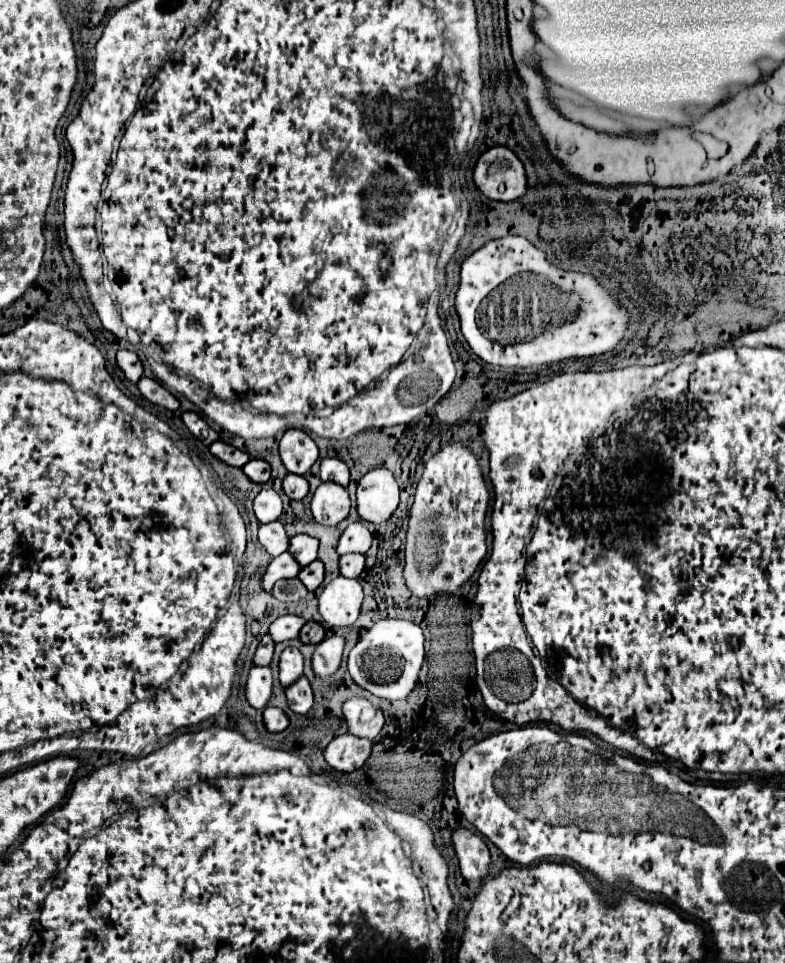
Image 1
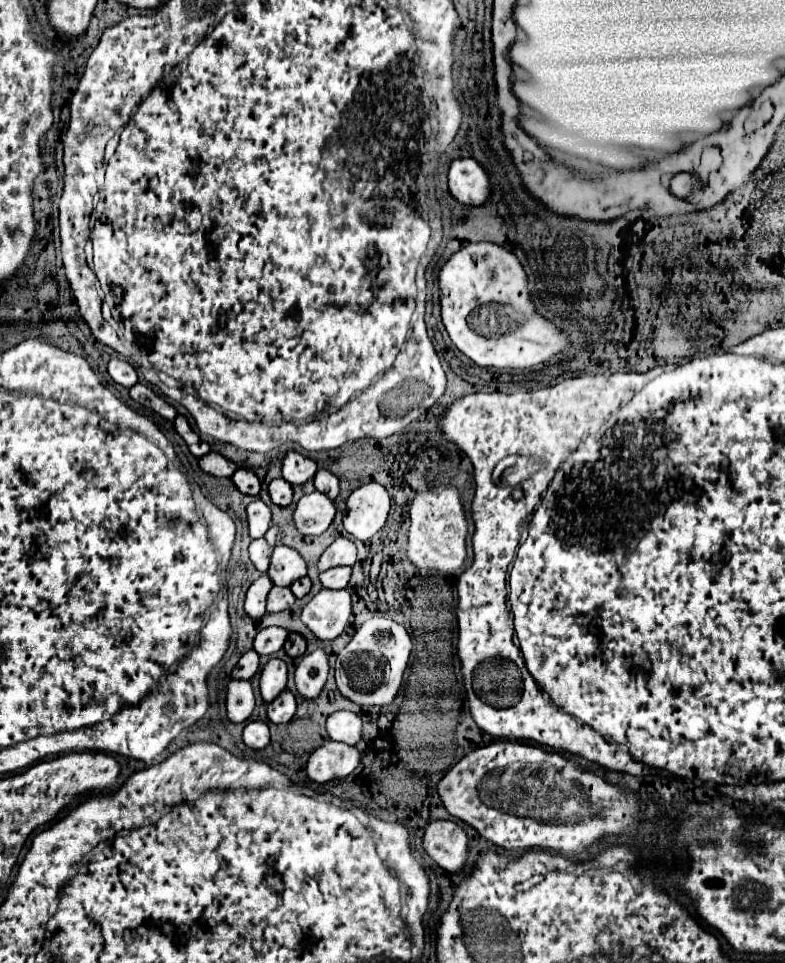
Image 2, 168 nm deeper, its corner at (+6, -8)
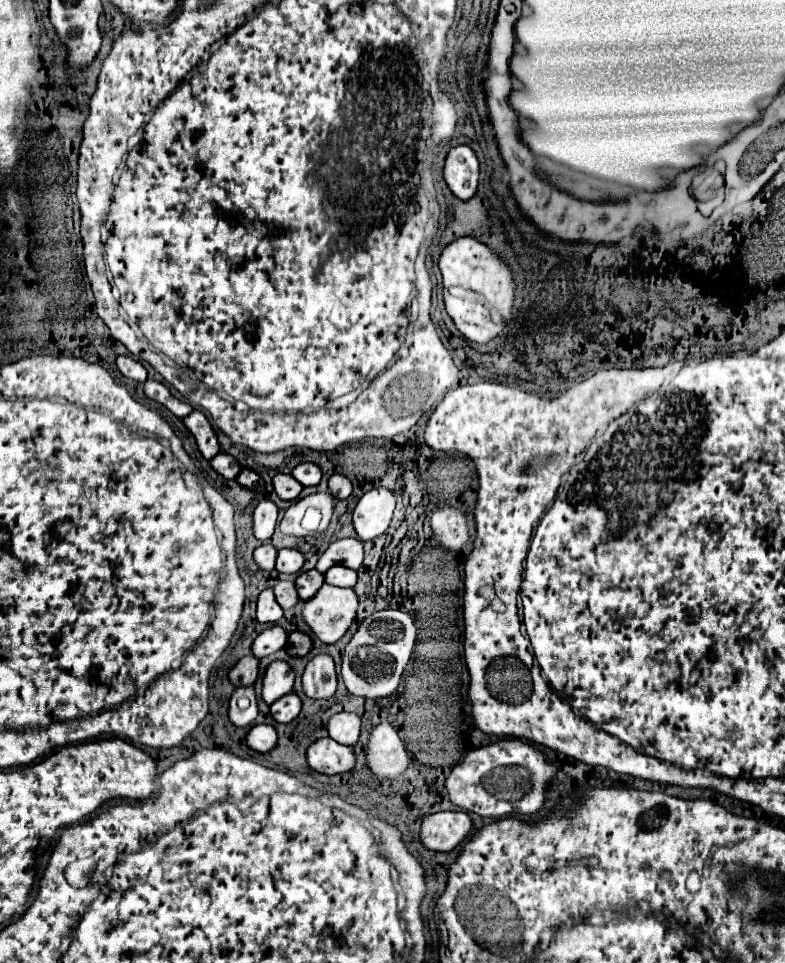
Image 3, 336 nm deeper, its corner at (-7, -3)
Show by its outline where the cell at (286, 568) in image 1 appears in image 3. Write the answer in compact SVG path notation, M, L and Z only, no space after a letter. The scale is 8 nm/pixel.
M264 589L258 597L258 621L260 623L276 623L282 617L282 607L276 603L274 591Z

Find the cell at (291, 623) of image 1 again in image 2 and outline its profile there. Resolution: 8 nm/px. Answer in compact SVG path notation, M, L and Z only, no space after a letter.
M271 626L271 628L263 628L257 632L255 640L253 640L253 650L263 656L263 654L275 654L277 650L283 648L285 640L287 640L287 630L279 628L279 626Z

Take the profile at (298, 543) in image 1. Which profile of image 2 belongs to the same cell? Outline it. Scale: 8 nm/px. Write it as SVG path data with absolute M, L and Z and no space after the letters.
M275 546L267 570L267 576L275 586L289 586L293 580L299 580L305 574L307 574L307 566L297 550L289 546Z

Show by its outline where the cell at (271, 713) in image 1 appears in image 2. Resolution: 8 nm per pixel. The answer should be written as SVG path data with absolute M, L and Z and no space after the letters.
M249 722L243 730L243 742L253 750L263 750L269 744L269 728L265 722Z

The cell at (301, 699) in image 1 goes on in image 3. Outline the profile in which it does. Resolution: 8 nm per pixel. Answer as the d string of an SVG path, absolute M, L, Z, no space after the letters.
M294 691L284 695L284 697L280 697L278 701L274 701L270 705L270 713L278 723L290 723L292 719L298 717L300 709L302 709L302 701Z

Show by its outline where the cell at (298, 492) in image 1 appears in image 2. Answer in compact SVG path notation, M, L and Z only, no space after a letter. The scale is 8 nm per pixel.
M277 478L269 484L269 498L273 504L277 506L289 506L293 500L293 488L291 484L287 484L287 480Z

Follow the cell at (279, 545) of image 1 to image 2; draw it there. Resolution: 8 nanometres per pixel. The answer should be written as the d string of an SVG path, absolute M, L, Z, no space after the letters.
M259 538L259 540L253 540L251 546L249 546L249 558L251 562L255 564L255 568L259 572L267 572L267 564L269 564L269 556L271 556L273 548L269 544L265 544L265 538Z

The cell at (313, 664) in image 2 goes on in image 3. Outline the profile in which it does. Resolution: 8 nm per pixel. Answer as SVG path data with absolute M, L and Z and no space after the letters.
M328 653L312 657L302 675L304 693L312 699L330 699L336 693L336 671L334 661Z

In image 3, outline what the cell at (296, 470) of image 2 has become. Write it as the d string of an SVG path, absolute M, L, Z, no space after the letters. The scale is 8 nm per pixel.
M300 463L292 471L294 479L298 479L304 487L308 485L318 485L322 479L322 469L316 463Z

